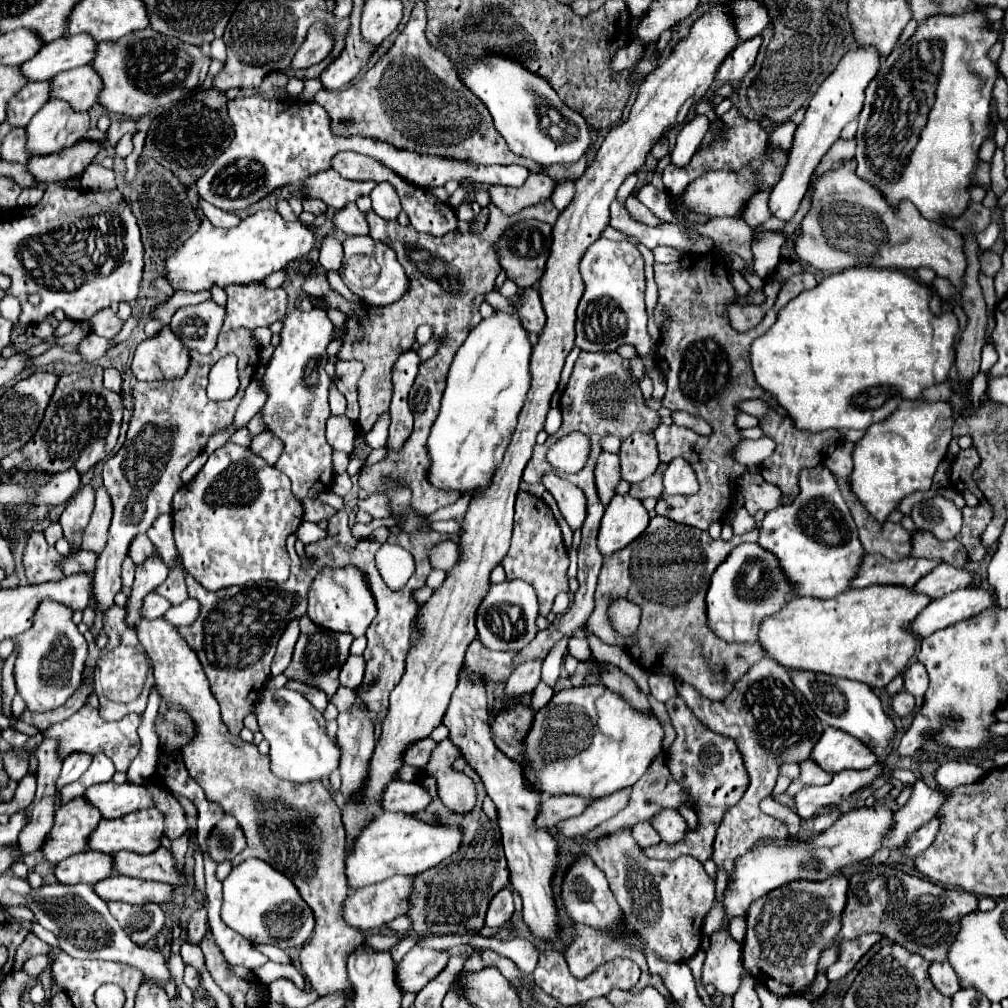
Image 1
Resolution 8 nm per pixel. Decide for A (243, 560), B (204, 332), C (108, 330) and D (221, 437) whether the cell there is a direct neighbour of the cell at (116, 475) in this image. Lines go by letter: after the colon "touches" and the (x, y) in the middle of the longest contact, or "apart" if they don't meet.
A: touches (173, 495)
B: touches (211, 351)
C: apart
D: touches (213, 433)

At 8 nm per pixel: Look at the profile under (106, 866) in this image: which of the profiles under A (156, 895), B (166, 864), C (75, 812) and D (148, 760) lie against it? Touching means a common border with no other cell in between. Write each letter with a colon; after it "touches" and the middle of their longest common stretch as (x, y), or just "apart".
A: touches (102, 879)
B: touches (112, 863)
C: touches (70, 855)
D: apart

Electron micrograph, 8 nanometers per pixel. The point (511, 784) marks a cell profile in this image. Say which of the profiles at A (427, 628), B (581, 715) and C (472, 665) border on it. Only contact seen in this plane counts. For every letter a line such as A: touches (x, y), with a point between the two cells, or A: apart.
A: touches (451, 695)
B: touches (526, 782)
C: touches (474, 673)

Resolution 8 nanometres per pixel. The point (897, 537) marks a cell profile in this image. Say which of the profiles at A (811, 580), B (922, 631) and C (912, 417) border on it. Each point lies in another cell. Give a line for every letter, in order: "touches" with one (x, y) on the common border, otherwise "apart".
A: touches (857, 529)
B: apart
C: touches (870, 514)

